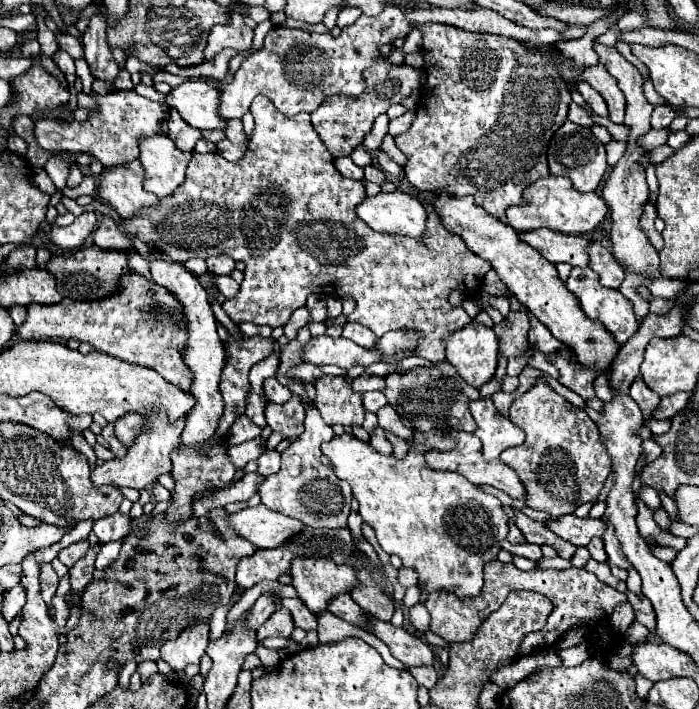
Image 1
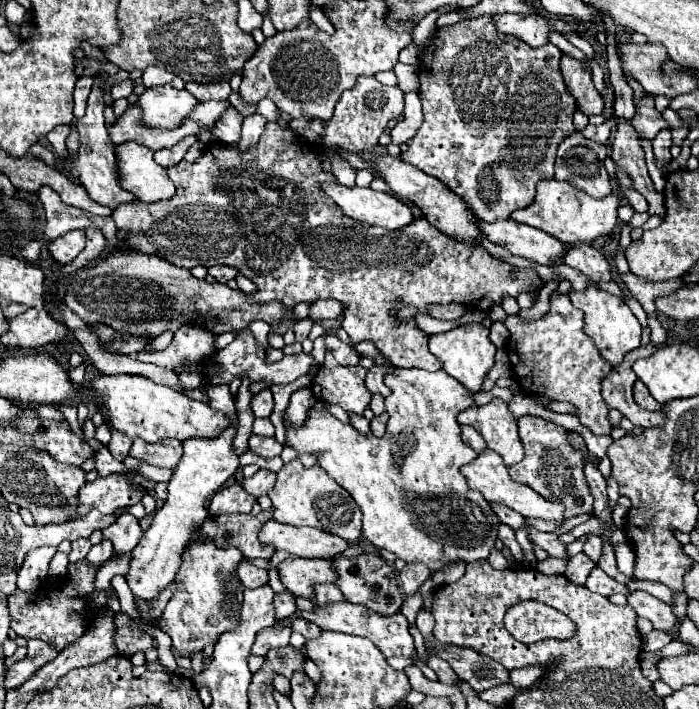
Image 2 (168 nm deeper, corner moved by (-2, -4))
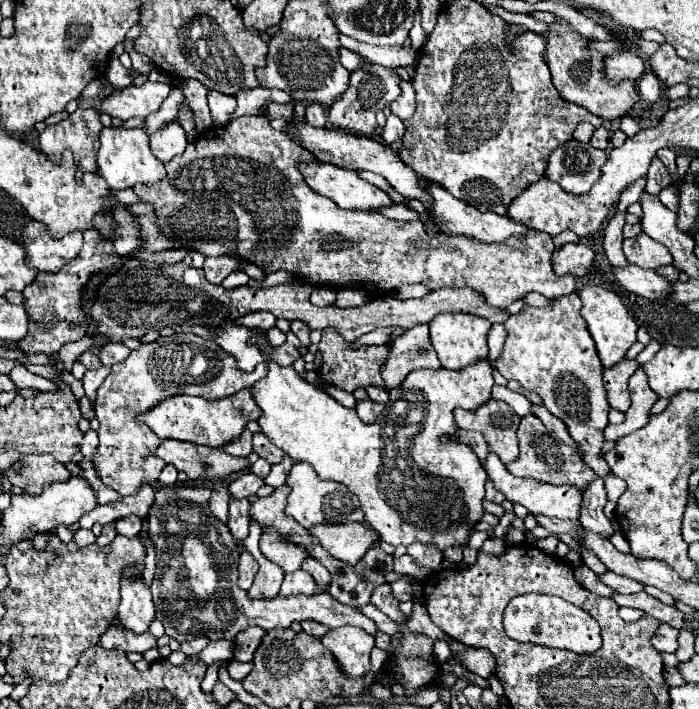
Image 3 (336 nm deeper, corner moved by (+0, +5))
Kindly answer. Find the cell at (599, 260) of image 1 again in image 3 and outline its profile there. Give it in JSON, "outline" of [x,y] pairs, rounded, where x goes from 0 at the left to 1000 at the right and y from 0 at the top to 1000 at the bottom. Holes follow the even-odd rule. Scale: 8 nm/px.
{"outline":[[[833,343],[807,346],[801,354],[793,357],[790,374],[795,388],[821,385],[824,391],[835,391],[850,371],[850,354]]]}

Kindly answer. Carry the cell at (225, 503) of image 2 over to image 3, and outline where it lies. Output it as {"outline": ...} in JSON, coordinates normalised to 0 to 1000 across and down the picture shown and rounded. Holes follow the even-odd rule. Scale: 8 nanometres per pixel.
{"outline":[[[329,701],[329,721],[326,721],[326,743],[335,755],[338,763],[352,760],[355,755],[355,718],[358,718],[358,707],[355,704],[338,704]]]}

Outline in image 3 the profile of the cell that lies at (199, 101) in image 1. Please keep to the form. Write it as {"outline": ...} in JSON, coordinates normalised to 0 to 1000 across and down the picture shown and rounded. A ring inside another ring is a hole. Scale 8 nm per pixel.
{"outline":[[[209,114],[200,123],[186,120],[177,128],[160,131],[155,142],[146,145],[143,157],[177,171],[189,165],[212,165],[229,154],[229,148],[243,134],[243,128],[246,128],[246,120],[237,120],[237,117]]]}

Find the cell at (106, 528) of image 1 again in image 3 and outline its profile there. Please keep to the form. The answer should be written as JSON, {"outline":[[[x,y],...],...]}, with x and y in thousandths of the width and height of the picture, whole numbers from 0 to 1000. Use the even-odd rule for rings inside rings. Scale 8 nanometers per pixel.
{"outline":[[[172,729],[169,735],[163,735],[163,743],[172,755],[180,755],[180,757],[195,757],[203,746],[203,732],[200,729]]]}

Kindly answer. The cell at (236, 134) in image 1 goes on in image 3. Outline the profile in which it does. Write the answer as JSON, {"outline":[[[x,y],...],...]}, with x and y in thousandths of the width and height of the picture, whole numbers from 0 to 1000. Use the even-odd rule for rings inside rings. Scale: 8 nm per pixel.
{"outline":[[[303,128],[303,131],[298,131],[298,148],[300,148],[300,159],[303,159],[306,176],[320,179],[332,168],[332,159],[338,154],[338,140],[332,134],[320,134],[320,131]]]}

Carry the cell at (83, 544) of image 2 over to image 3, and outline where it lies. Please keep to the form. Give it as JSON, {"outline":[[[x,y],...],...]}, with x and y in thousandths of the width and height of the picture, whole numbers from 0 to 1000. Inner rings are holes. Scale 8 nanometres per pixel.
{"outline":[[[112,746],[112,749],[106,752],[106,760],[103,760],[103,763],[117,774],[117,772],[132,769],[132,766],[137,763],[137,757],[134,757],[134,752],[126,749],[126,746]]]}

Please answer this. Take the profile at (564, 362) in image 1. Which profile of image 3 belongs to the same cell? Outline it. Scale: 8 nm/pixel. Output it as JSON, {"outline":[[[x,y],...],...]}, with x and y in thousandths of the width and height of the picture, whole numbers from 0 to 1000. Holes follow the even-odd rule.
{"outline":[[[824,413],[798,419],[798,422],[787,422],[787,430],[781,433],[760,433],[730,444],[721,453],[724,461],[724,481],[721,481],[721,495],[715,501],[715,506],[707,512],[707,518],[724,532],[724,535],[735,535],[741,537],[753,551],[764,551],[778,563],[781,577],[795,585],[798,591],[804,591],[813,602],[813,611],[818,614],[821,622],[827,622],[830,633],[835,636],[835,653],[850,661],[850,667],[856,673],[864,673],[873,667],[870,653],[864,650],[858,633],[864,625],[864,602],[870,599],[870,566],[867,566],[867,549],[861,543],[861,509],[856,506],[850,481],[835,458],[835,450],[830,447],[830,436],[833,436],[833,425]]]}

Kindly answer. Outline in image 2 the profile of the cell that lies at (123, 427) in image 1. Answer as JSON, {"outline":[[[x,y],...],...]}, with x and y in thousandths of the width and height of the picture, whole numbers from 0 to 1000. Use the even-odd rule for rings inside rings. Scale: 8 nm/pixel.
{"outline":[[[195,618],[186,635],[186,643],[206,649],[209,654],[217,654],[217,657],[249,663],[249,657],[255,657],[255,646],[260,643],[260,626],[255,621],[235,621],[226,626],[212,626],[203,618]]]}

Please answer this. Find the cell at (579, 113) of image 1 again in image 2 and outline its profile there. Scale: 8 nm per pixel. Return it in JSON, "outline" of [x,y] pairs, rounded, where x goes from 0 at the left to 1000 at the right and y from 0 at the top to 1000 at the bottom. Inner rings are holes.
{"outline":[[[876,166],[876,169],[870,169],[870,172],[864,172],[864,175],[858,175],[858,178],[838,178],[835,183],[833,183],[833,189],[838,192],[838,195],[844,195],[844,197],[853,197],[853,200],[858,200],[858,203],[870,203],[870,195],[873,195],[873,186],[876,186],[876,181],[881,178],[881,169]]]}

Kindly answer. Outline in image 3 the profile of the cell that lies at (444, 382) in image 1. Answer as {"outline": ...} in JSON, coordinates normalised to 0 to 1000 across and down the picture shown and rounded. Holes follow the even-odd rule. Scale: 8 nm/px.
{"outline":[[[655,605],[655,616],[661,625],[672,628],[678,633],[678,639],[684,642],[684,647],[692,653],[692,645],[698,642],[698,628],[695,619],[687,608],[670,608],[670,605]]]}

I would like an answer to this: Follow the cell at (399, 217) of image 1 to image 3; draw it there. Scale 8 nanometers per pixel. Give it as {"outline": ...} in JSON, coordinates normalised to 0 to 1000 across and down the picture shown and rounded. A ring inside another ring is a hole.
{"outline":[[[446,227],[446,230],[429,230],[426,233],[429,244],[435,247],[438,258],[452,267],[458,275],[466,275],[472,278],[484,292],[489,295],[512,295],[512,298],[538,298],[544,292],[558,292],[561,289],[561,281],[555,278],[552,269],[541,267],[538,261],[521,255],[512,250],[509,241],[495,241],[495,238],[486,238],[475,230],[458,230],[458,227]]]}

